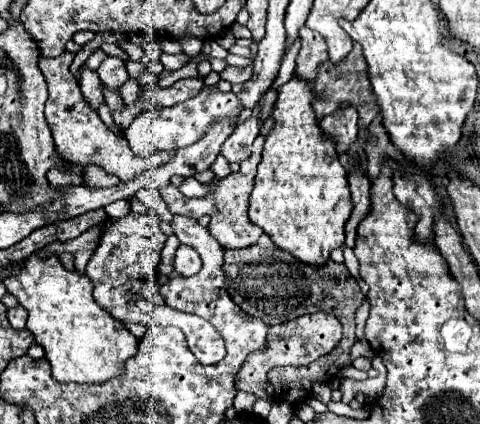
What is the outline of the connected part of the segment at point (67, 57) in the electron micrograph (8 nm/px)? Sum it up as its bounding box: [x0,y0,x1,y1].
[40,52,176,180]

